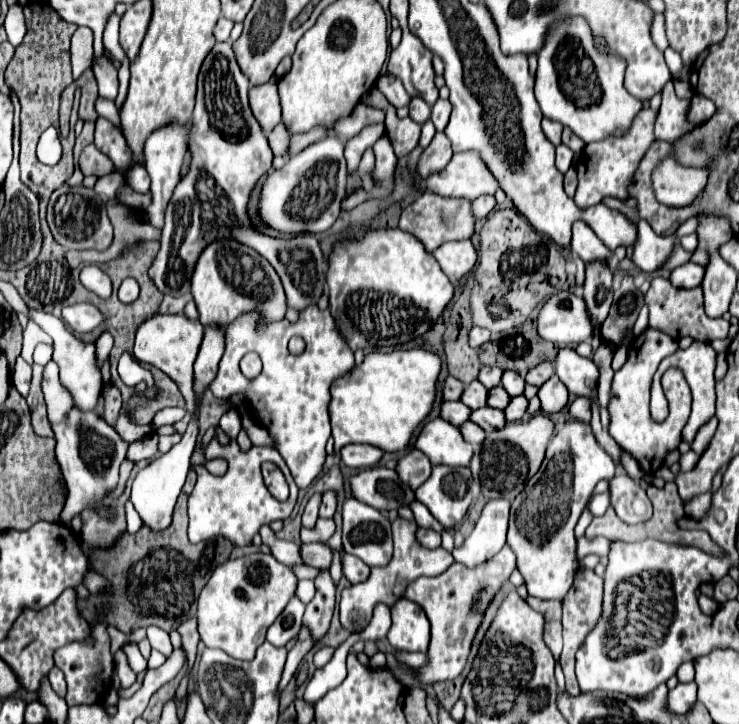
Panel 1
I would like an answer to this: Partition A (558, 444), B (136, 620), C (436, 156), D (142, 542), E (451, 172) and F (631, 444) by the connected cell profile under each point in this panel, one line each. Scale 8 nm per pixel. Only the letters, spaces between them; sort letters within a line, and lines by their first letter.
A
B D
C
E
F

